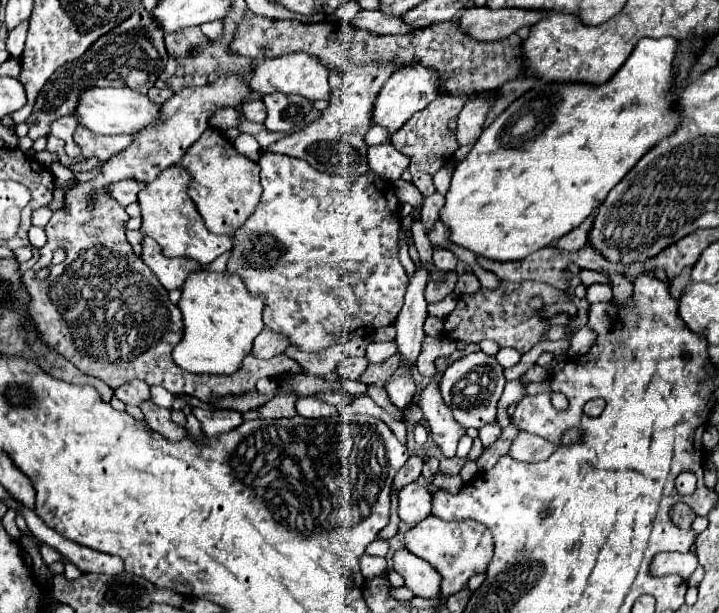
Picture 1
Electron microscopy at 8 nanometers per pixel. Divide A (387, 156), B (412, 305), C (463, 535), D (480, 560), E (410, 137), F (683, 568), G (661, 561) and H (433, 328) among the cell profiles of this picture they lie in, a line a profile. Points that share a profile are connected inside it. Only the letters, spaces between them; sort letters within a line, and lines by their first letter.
A
B
C D
E
F G
H

